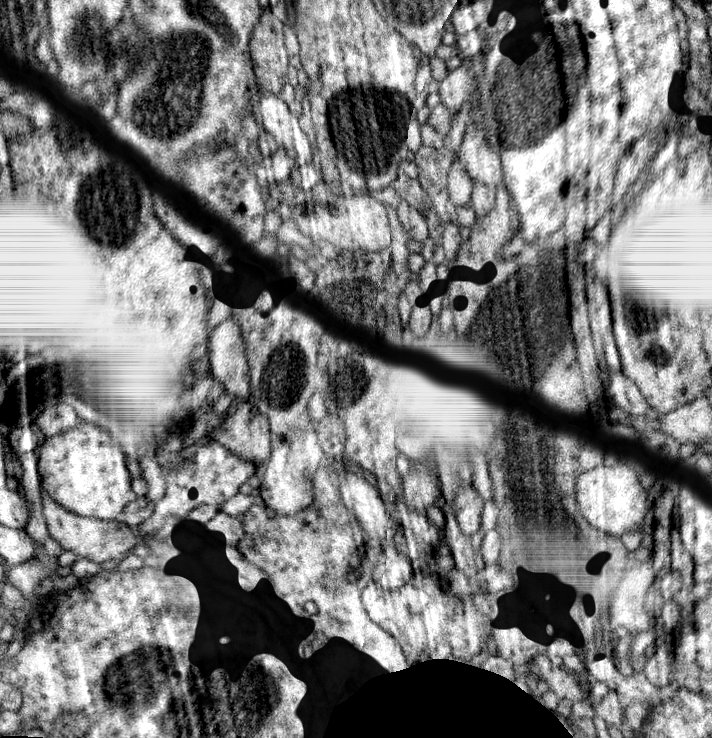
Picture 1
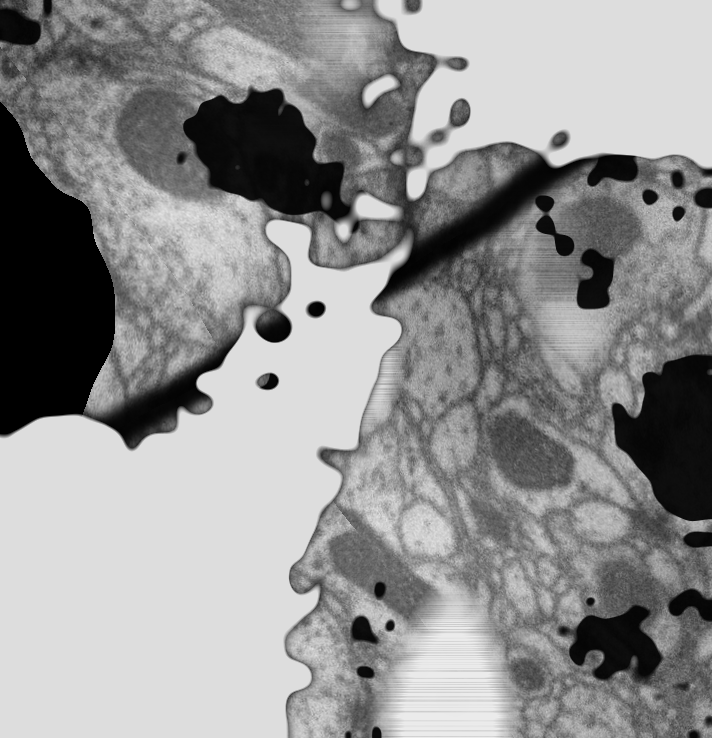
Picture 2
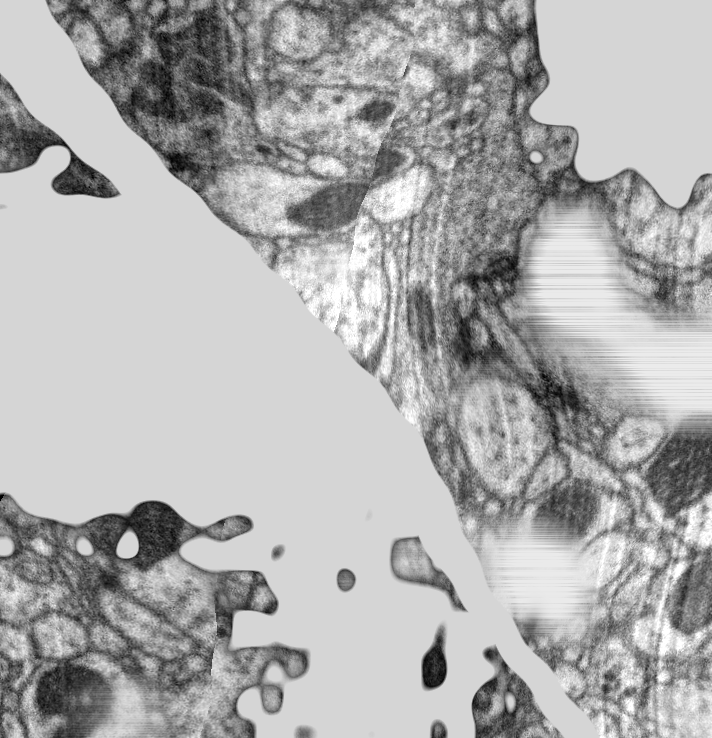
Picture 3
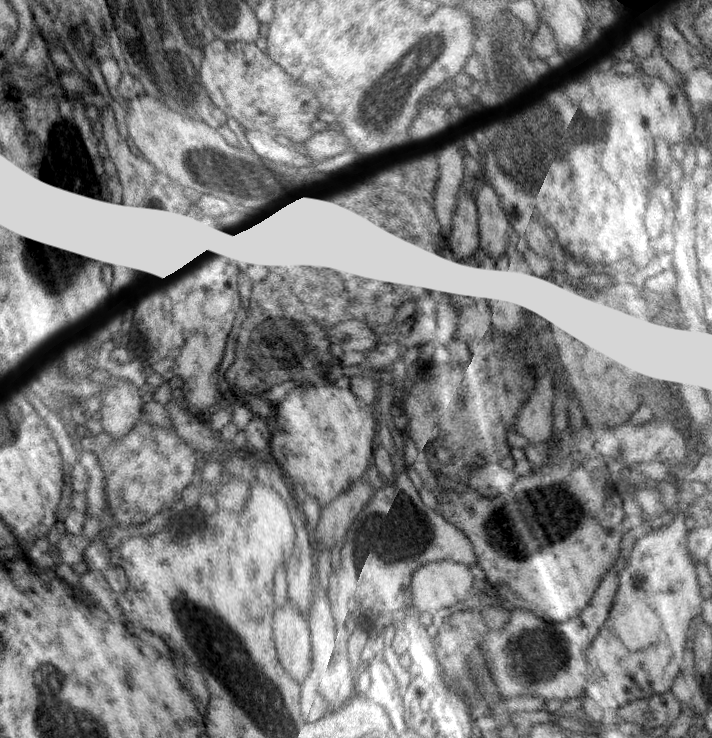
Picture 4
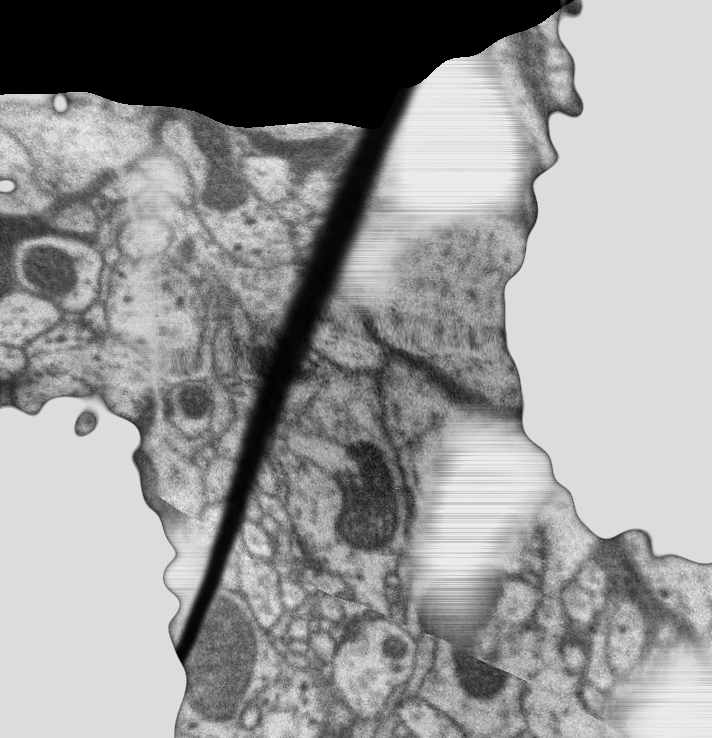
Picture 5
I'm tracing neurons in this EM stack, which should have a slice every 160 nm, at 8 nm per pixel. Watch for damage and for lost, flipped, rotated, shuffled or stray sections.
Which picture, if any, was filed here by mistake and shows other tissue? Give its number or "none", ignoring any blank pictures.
5

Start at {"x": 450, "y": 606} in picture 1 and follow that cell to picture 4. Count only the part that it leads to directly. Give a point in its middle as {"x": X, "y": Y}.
{"x": 213, "y": 601}

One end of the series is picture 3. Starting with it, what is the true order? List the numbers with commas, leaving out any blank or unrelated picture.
3, 4, 2, 1

